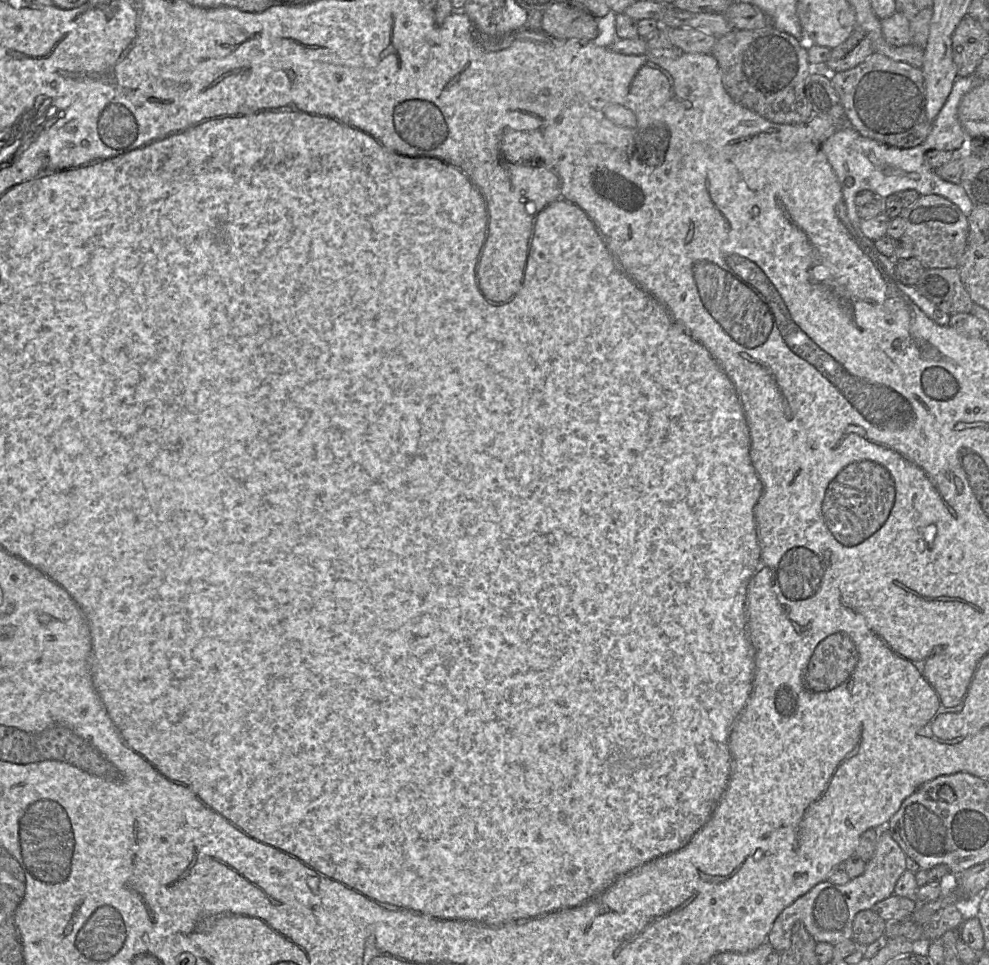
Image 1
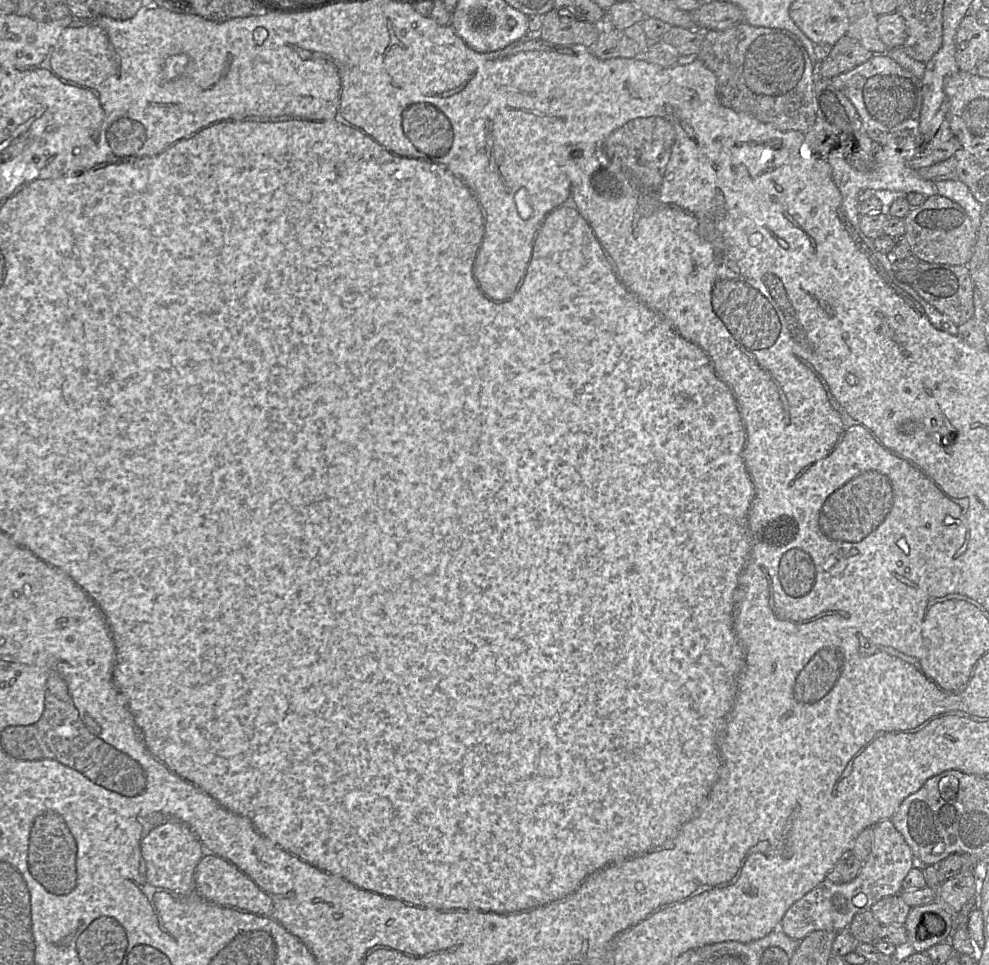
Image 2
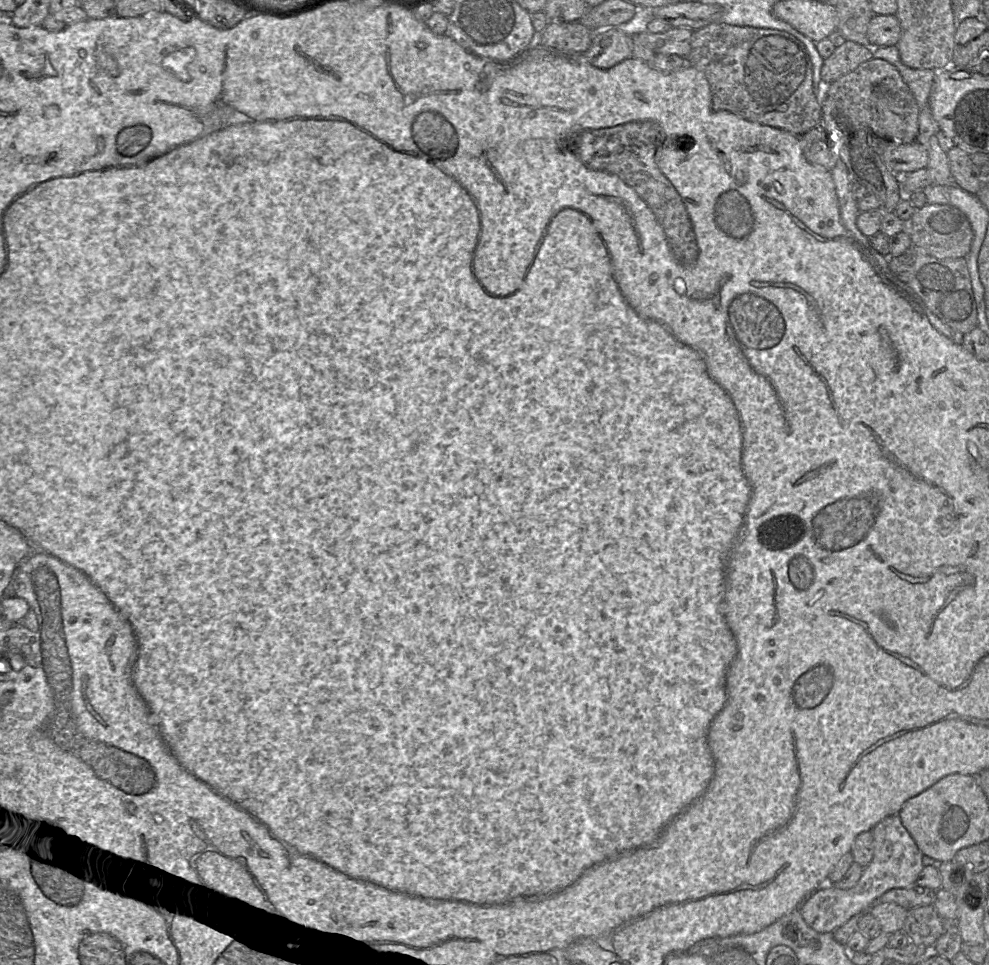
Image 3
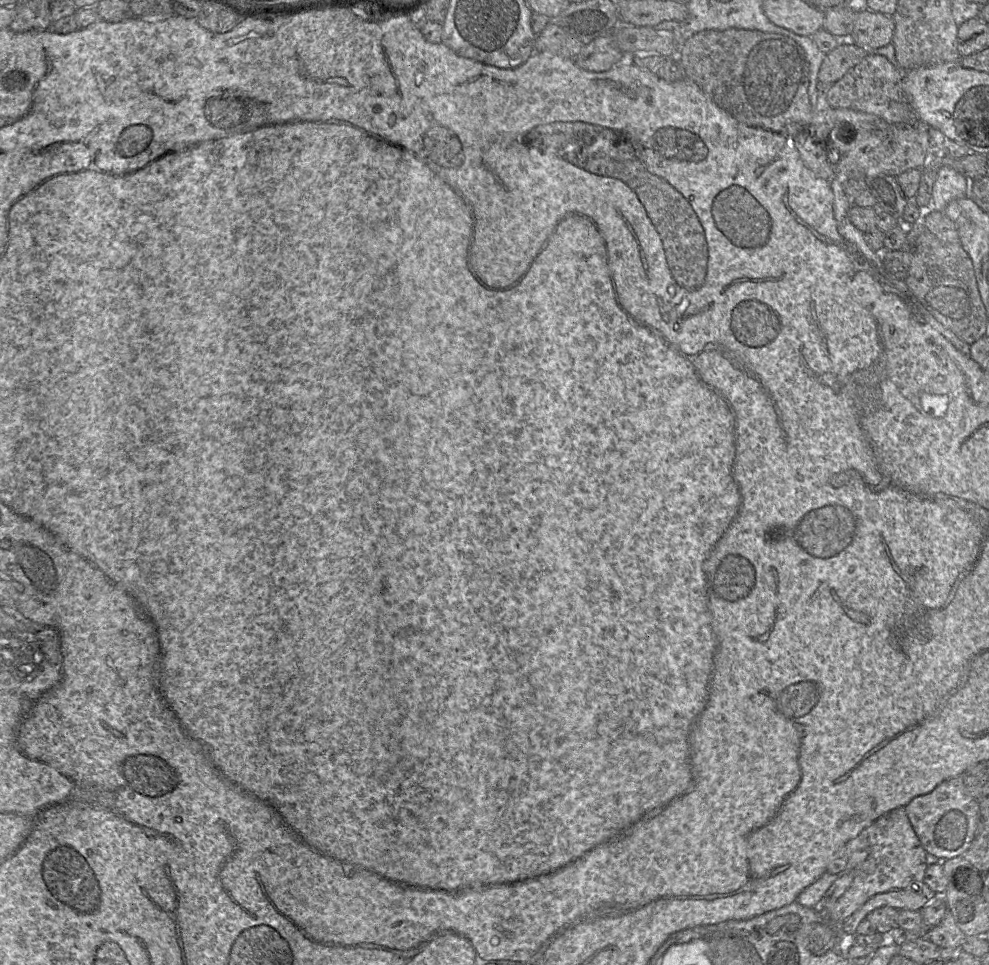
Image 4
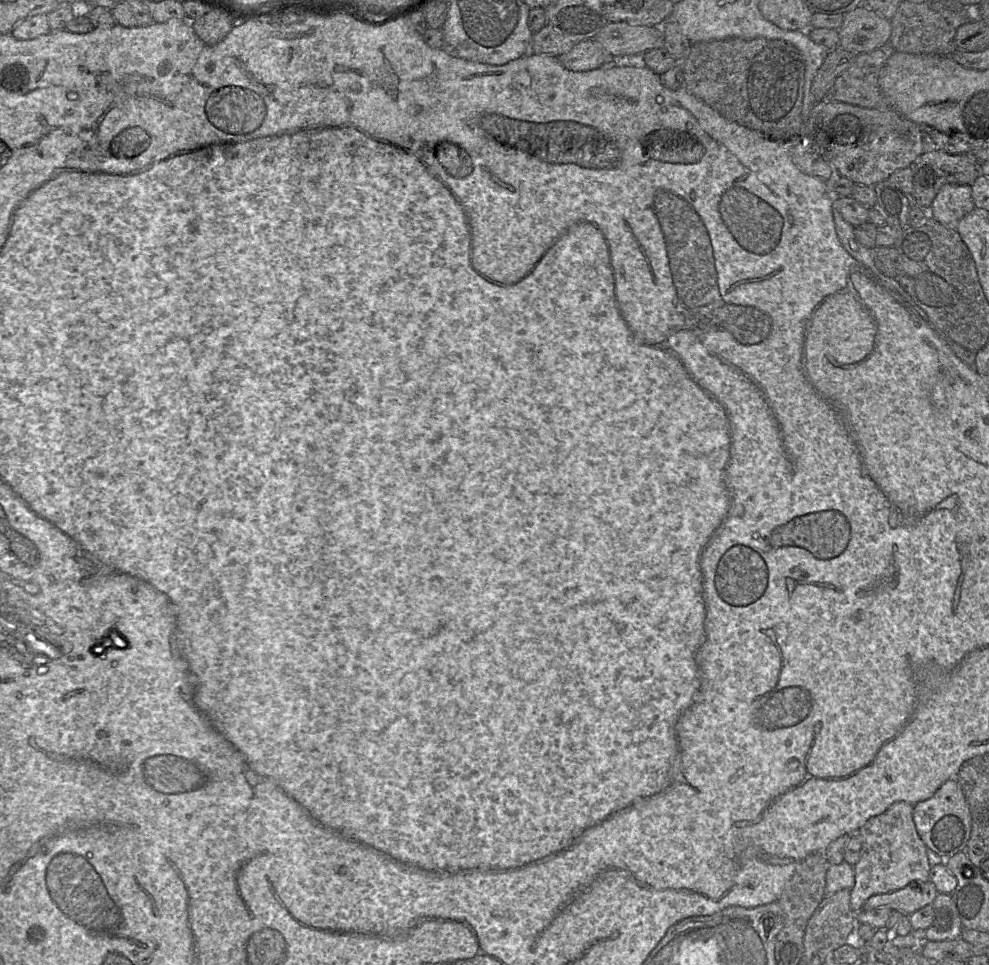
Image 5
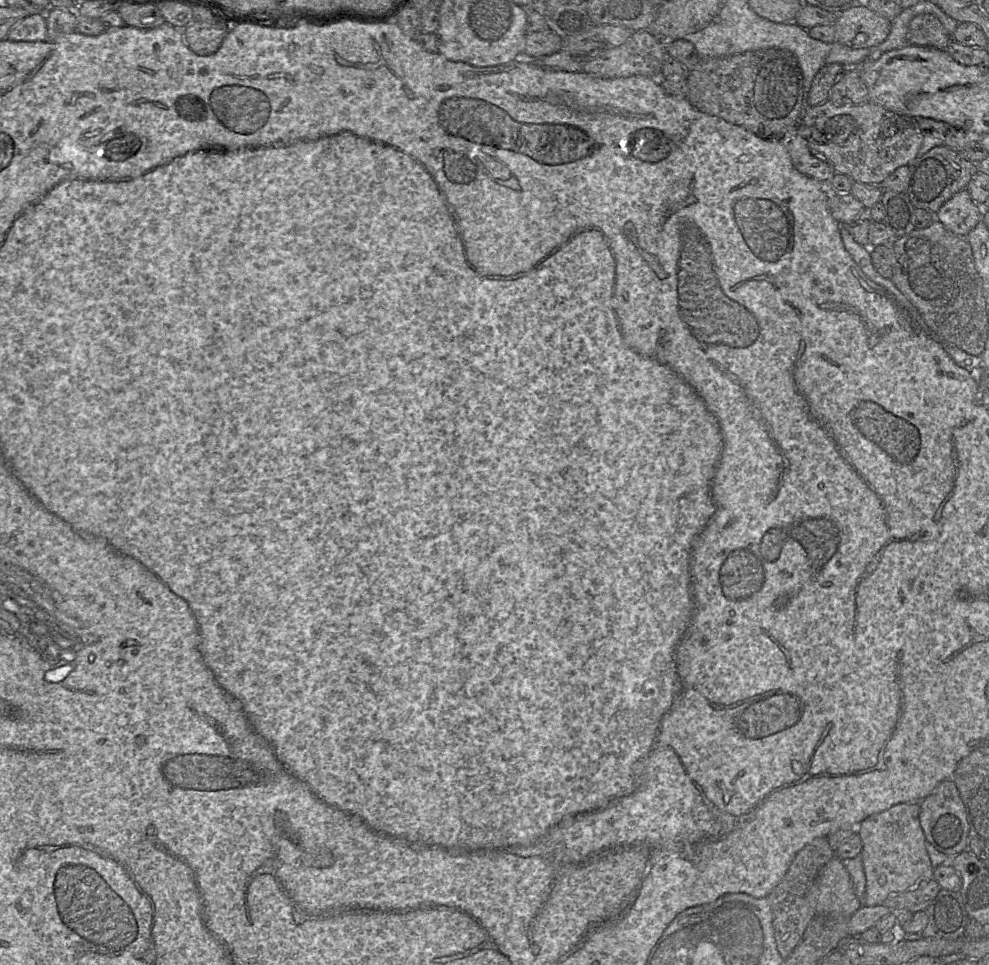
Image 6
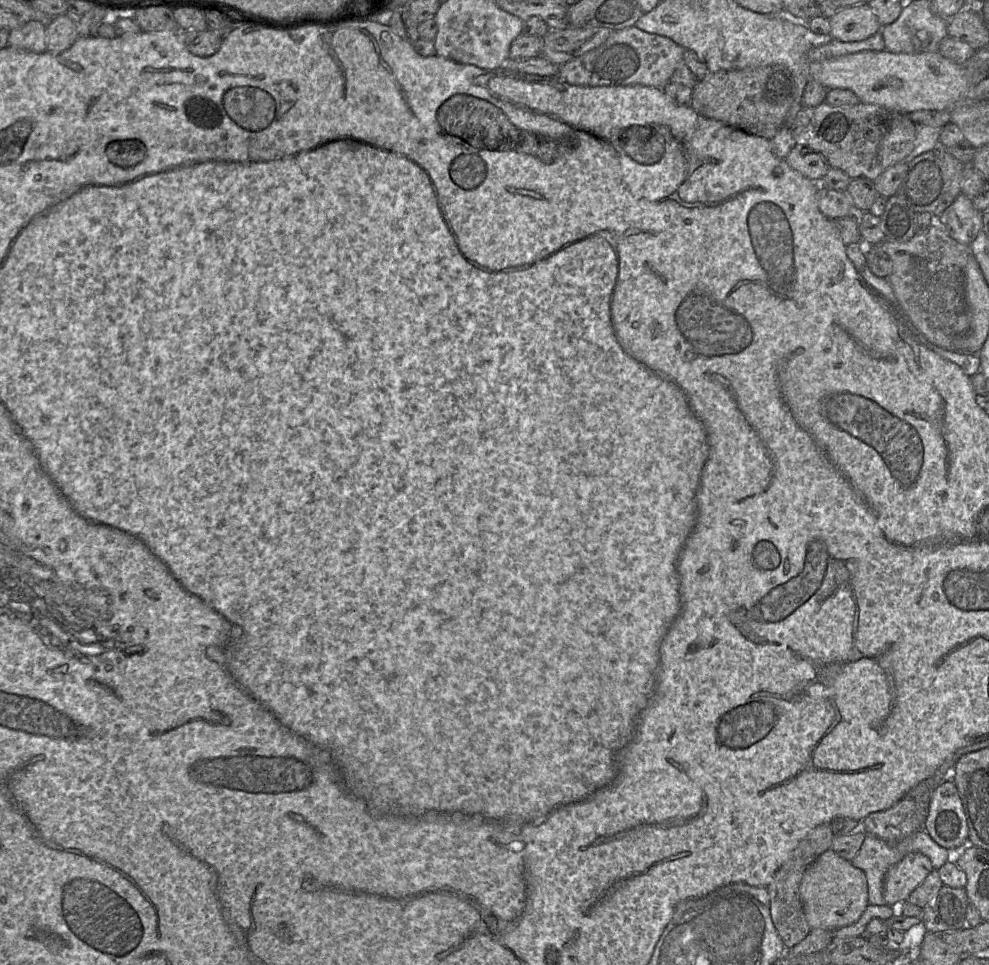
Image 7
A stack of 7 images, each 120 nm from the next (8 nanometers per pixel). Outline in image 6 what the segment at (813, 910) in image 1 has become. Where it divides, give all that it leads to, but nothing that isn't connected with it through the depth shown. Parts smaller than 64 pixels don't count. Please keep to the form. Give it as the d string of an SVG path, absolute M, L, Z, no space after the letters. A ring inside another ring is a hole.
M899 803L867 817L856 827L862 840L860 854L866 877L864 906L883 905L891 894L907 891L922 880L934 879L919 813L917 803Z

